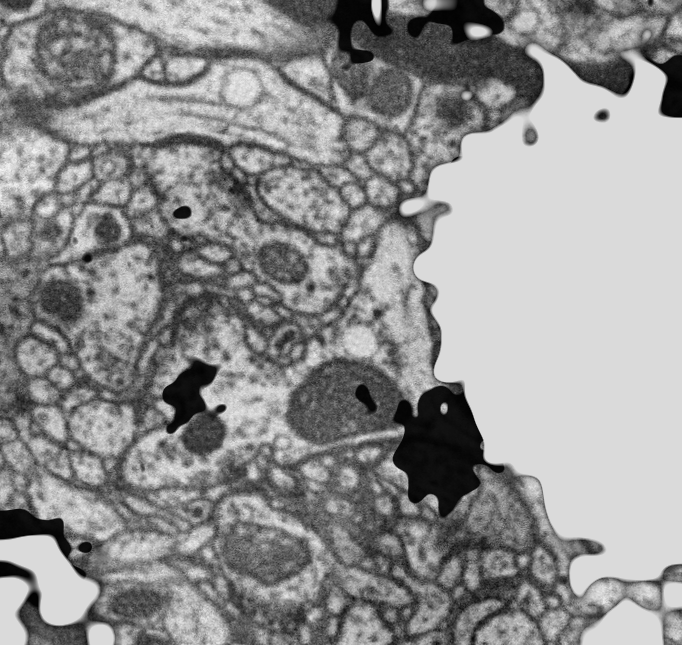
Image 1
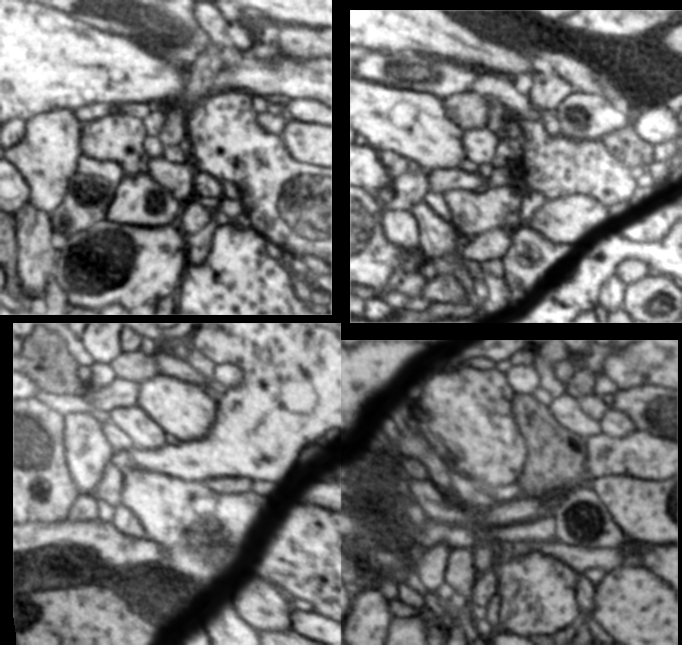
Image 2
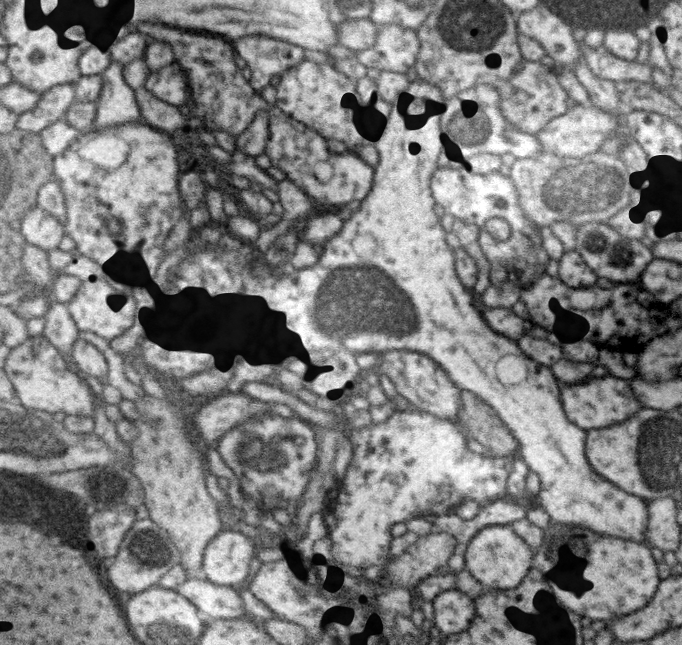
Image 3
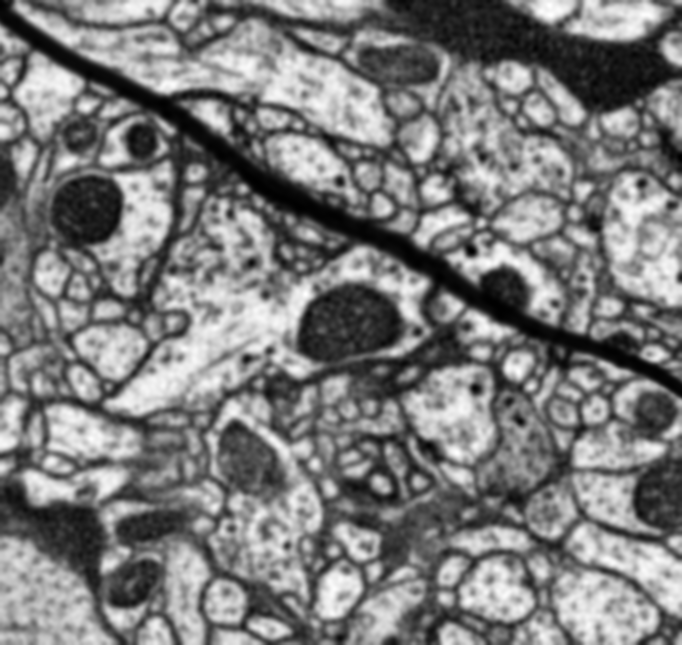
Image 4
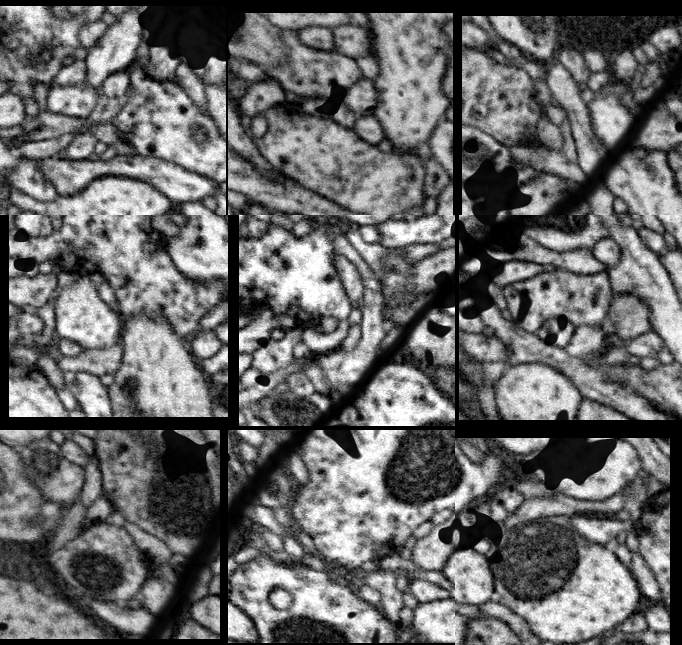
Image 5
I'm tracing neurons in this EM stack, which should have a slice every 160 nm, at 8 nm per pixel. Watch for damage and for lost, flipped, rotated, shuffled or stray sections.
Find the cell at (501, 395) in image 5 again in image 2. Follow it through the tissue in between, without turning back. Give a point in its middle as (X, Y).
(641, 455)

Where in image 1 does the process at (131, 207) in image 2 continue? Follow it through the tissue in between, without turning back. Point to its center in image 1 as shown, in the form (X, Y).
(100, 228)

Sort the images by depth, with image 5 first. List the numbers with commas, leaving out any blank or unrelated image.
5, 3, 1, 4, 2

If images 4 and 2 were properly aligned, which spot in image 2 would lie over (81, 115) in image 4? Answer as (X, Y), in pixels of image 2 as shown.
(86, 166)

